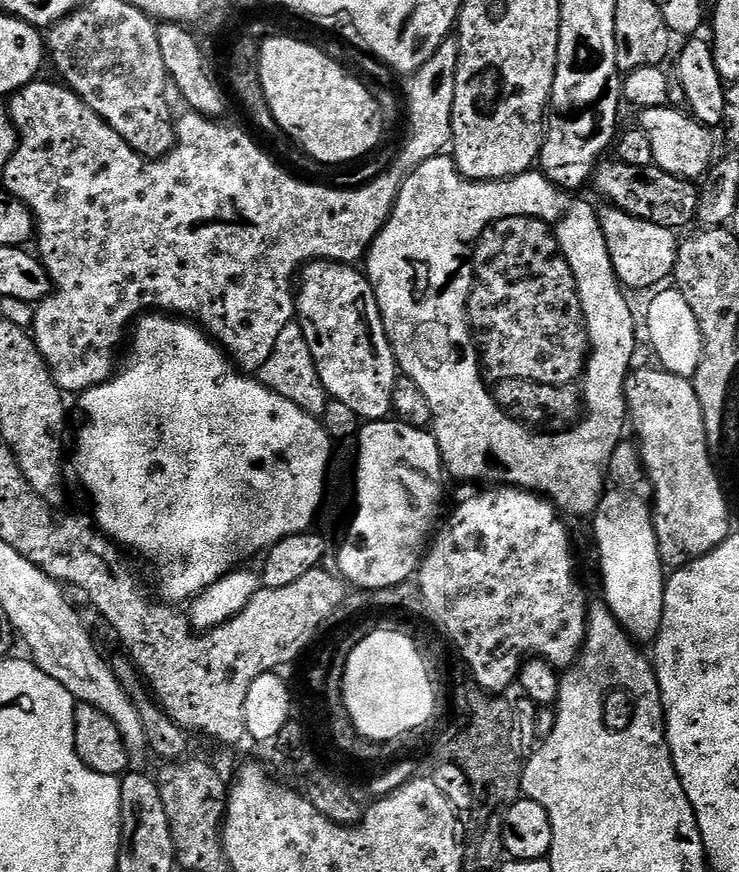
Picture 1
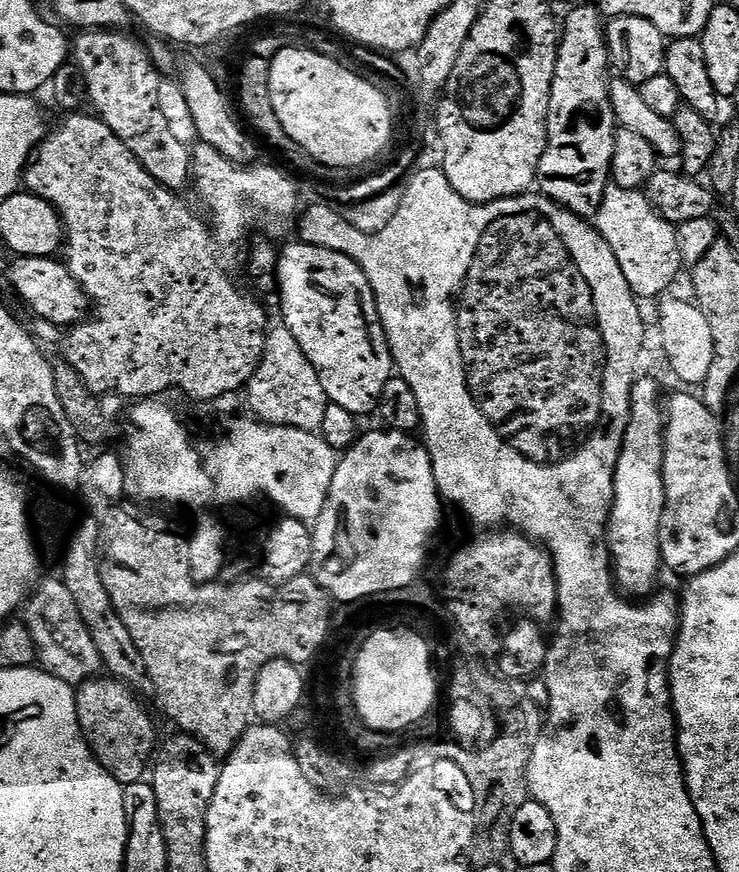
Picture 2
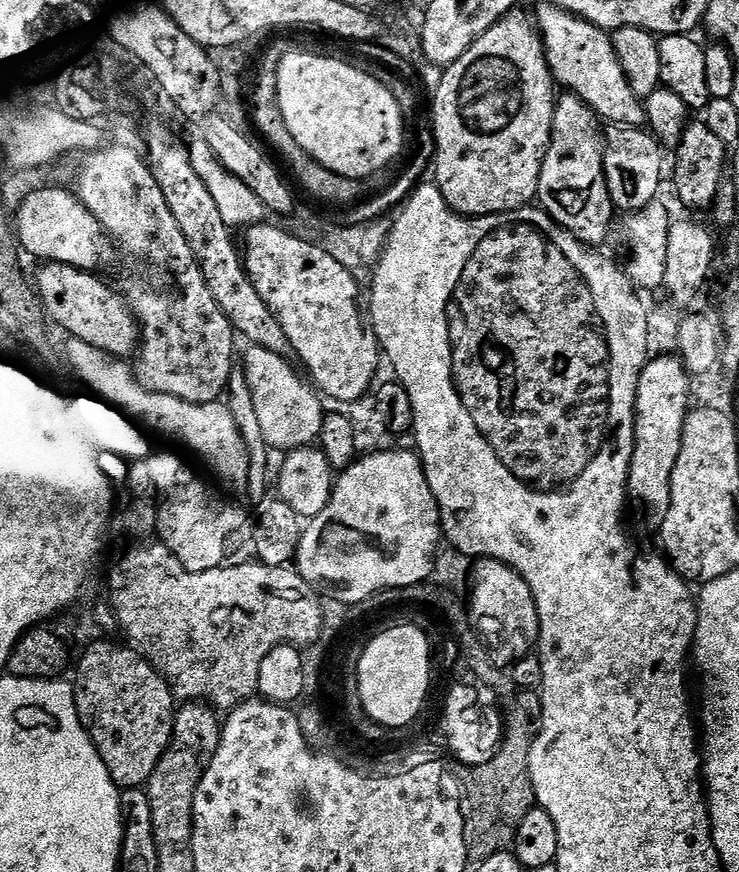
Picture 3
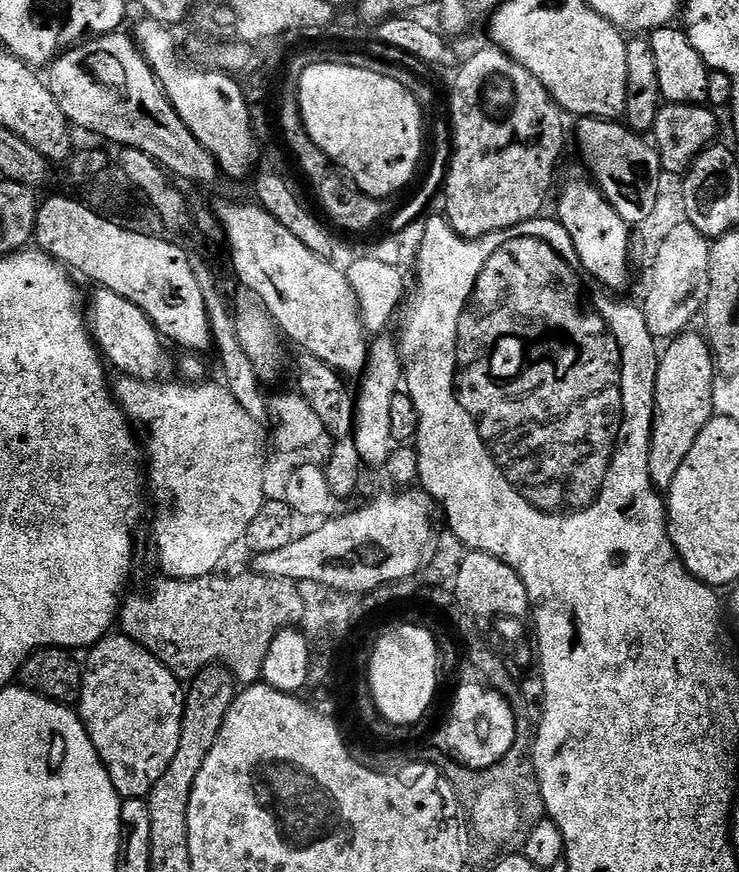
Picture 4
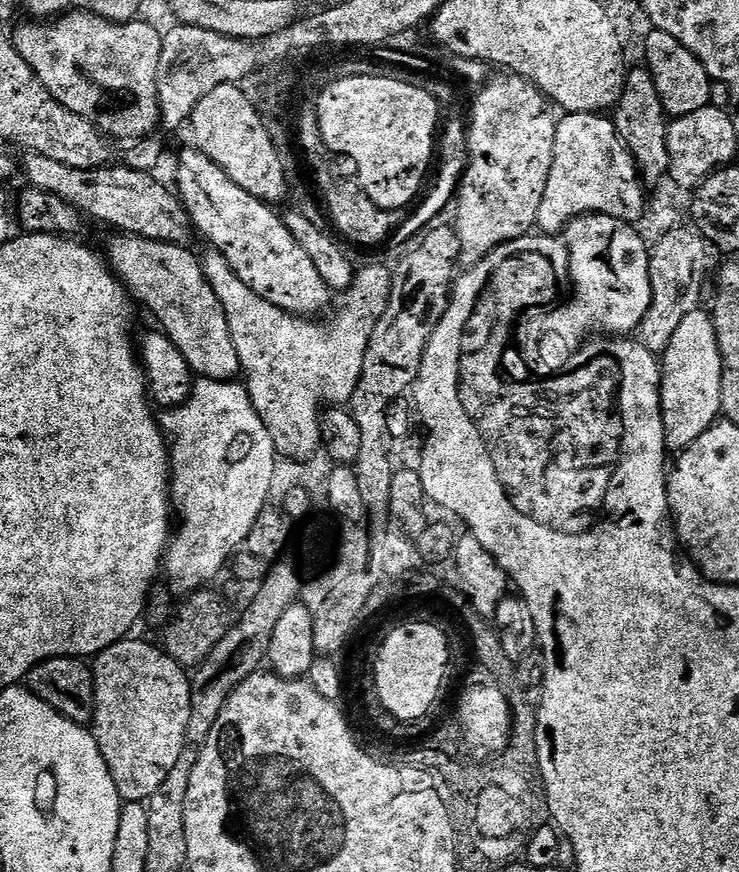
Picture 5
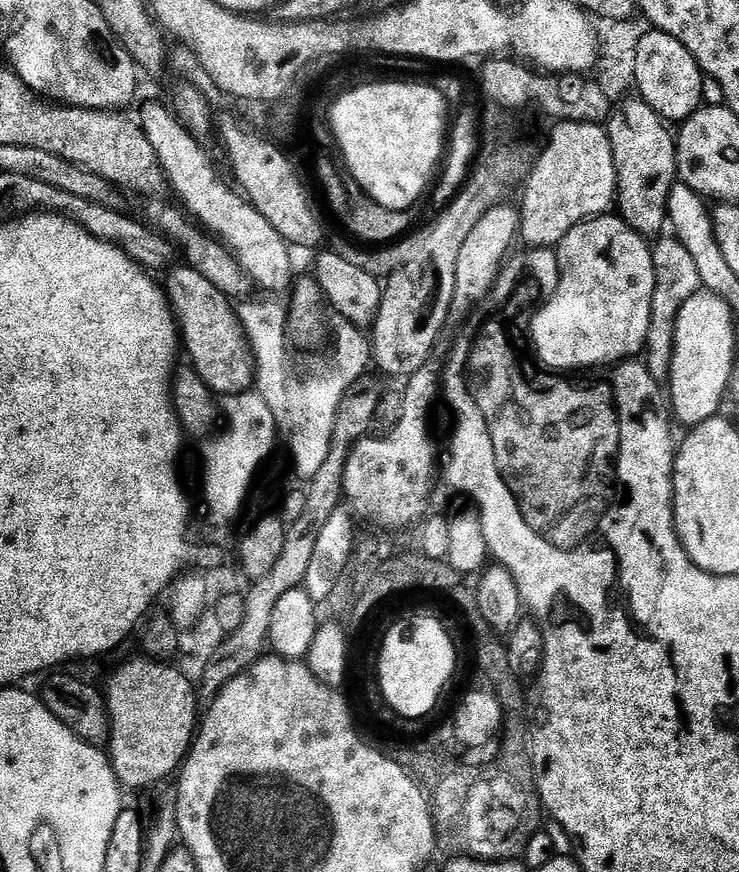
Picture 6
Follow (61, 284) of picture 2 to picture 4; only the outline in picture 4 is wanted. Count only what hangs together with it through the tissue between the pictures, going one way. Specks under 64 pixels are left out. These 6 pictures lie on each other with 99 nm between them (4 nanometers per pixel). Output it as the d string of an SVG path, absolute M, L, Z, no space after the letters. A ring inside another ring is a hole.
M96 288L93 293L92 301L89 304L87 301L86 304L89 328L87 331L95 340L96 347L100 349L105 361L113 369L116 367L117 373L132 376L142 382L171 381L178 364L174 356L172 360L171 354L168 353L169 345L154 326L154 322L150 322L150 318L146 318L146 314L142 314L142 310L134 306L134 302L126 302L126 298L114 294L114 290Z

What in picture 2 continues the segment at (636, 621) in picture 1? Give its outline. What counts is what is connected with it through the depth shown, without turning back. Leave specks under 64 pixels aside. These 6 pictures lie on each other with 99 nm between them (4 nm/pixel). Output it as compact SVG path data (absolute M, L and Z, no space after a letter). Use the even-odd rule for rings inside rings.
M640 378L633 384L630 414L632 418L626 426L626 434L622 442L622 450L618 454L618 466L614 474L614 490L616 494L612 498L612 510L608 513L608 519L606 521L606 547L610 553L610 564L614 569L614 583L617 589L628 598L648 598L653 595L654 589L652 589L652 587L656 584L656 575L662 572L662 561L660 559L660 527L662 526L662 518L666 510L666 486L664 485L664 426L666 423L666 412L662 407L662 396L660 400L660 388L654 381Z

